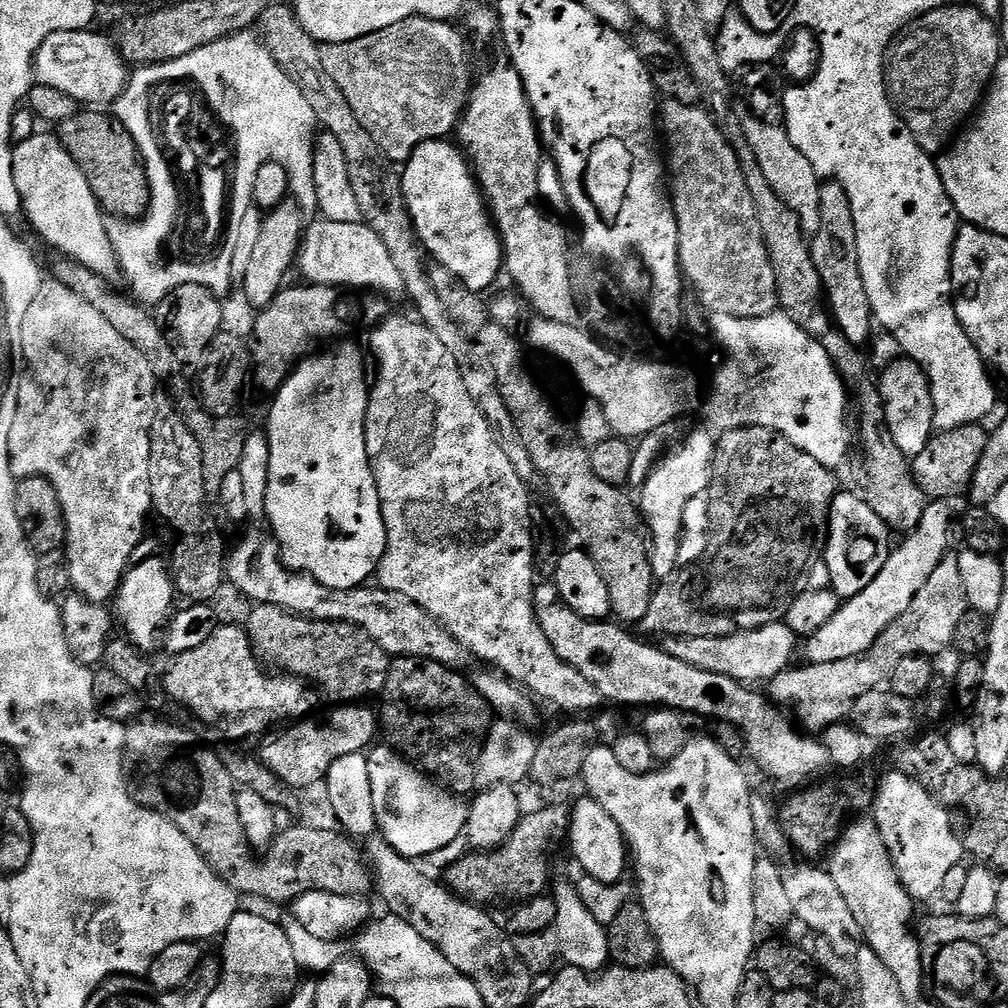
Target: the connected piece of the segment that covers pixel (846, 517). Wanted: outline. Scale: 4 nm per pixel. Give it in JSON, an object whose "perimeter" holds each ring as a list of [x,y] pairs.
{"perimeter":[[[837,491],[828,515],[828,538],[822,552],[822,564],[824,560],[828,567],[827,583],[837,597],[862,594],[862,590],[866,590],[866,586],[870,586],[870,582],[878,578],[878,570],[882,570],[890,551],[888,536],[890,537],[888,525],[882,522],[882,518],[878,518],[863,495]]]}

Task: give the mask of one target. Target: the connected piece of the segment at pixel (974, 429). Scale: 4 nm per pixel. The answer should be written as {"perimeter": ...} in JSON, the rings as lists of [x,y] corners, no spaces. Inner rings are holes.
{"perimeter":[[[983,423],[967,424],[949,432],[937,431],[928,441],[922,454],[911,457],[912,473],[918,486],[933,501],[948,502],[951,496],[960,496],[969,491],[978,462],[988,445],[988,433]]]}

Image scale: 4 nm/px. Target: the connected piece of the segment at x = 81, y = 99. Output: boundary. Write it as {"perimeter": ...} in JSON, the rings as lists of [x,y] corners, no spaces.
{"perimeter":[[[92,31],[50,34],[36,52],[35,83],[70,94],[80,106],[108,106],[119,99],[129,82],[129,65],[111,39]]]}

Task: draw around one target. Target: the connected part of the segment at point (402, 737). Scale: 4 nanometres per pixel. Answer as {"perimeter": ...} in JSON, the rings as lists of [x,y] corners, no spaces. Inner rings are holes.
{"perimeter":[[[417,656],[395,657],[388,665],[388,677],[382,693],[384,705],[379,705],[378,715],[383,735],[388,735],[387,743],[405,760],[411,760],[421,772],[428,773],[451,791],[465,794],[477,791],[476,775],[480,769],[480,755],[488,743],[488,731],[494,723],[494,713],[473,681],[460,674],[457,669],[447,668],[433,660],[423,660]]]}

